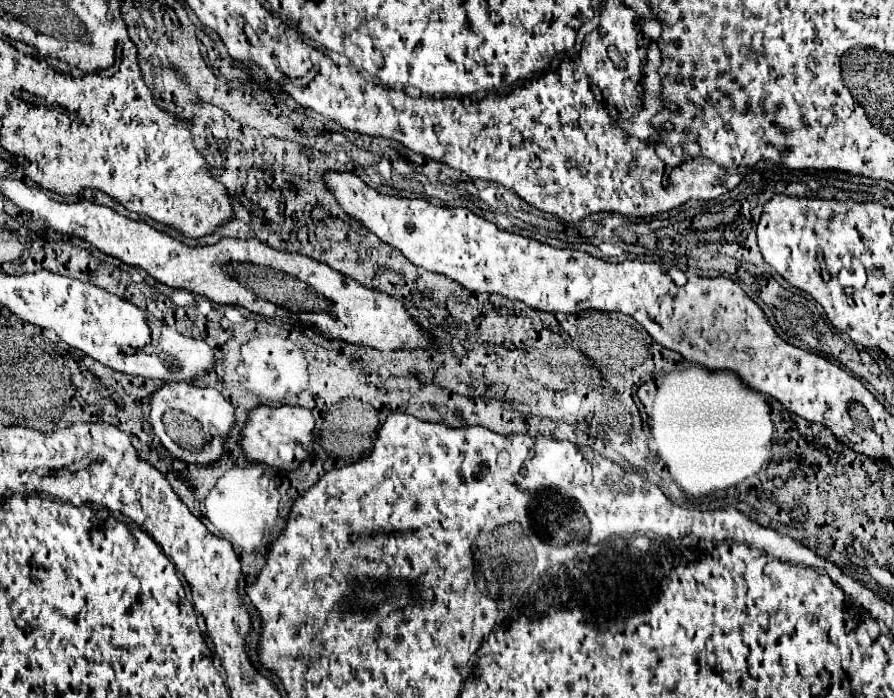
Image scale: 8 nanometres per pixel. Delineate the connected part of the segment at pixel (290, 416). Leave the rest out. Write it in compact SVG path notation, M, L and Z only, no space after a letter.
M257 406L243 428L241 448L245 456L253 462L267 464L277 470L295 470L299 464L313 454L315 444L315 420L307 408L297 406Z

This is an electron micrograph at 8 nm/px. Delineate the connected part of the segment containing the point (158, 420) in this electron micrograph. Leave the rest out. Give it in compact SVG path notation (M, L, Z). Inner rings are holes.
M191 382L165 384L153 394L151 400L151 422L161 438L161 444L179 460L187 464L213 466L225 454L223 444L227 442L237 418L235 408L215 388L199 388Z

